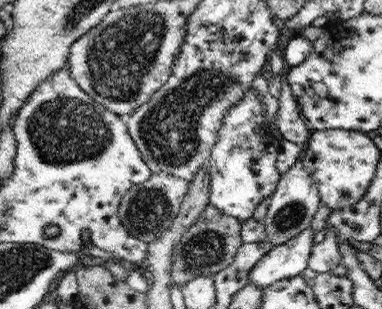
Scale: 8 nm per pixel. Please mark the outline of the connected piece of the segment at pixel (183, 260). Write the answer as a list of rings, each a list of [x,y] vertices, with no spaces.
[[[207,206],[203,214],[183,233],[177,243],[173,263],[171,263],[170,282],[179,286],[197,276],[214,277],[218,272],[228,268],[235,260],[237,250],[243,245],[241,240],[242,223],[237,217],[221,214],[215,206]]]

